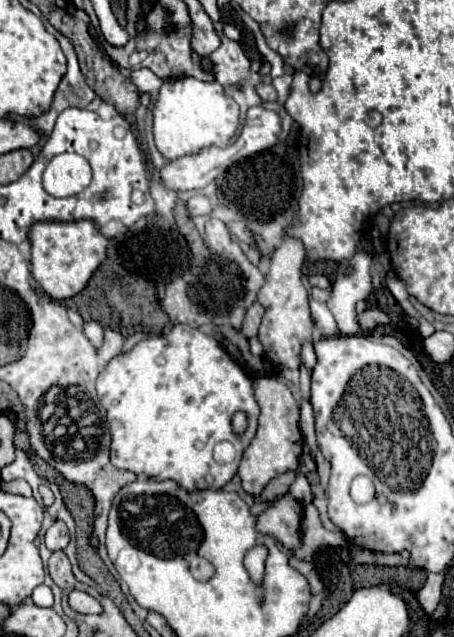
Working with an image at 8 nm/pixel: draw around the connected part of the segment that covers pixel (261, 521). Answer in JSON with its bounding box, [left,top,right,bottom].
[256,494,302,550]

